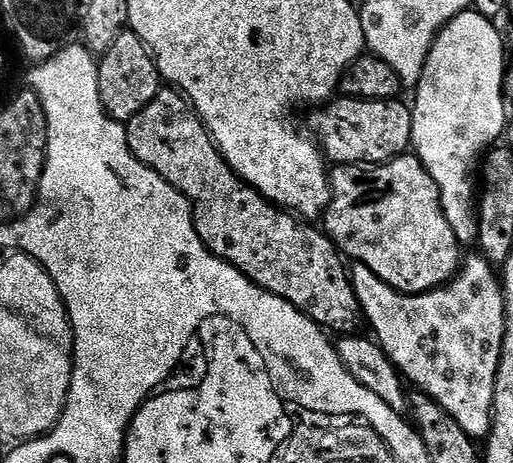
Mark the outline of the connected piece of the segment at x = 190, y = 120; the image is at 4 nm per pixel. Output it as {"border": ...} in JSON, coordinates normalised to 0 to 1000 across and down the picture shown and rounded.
{"border":[[[343,190],[308,194],[302,216],[279,233],[244,272],[248,311],[255,328],[287,363],[300,367],[318,389],[335,397],[347,415],[376,443],[376,482],[396,527],[421,557],[450,568],[464,587],[487,600],[499,618],[559,648],[573,665],[587,670],[608,695],[665,726],[690,719],[704,659],[688,629],[682,585],[673,583],[669,551],[649,527],[639,505],[618,497],[616,486],[589,475],[561,454],[520,434],[497,406],[489,406],[442,354],[415,296],[407,292],[390,251],[376,235],[366,212]]]}

